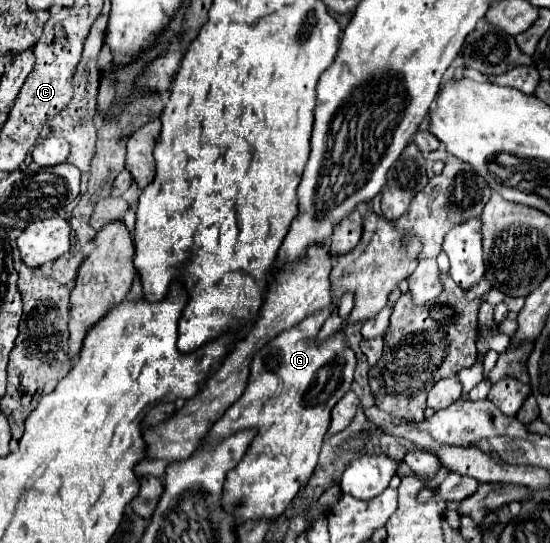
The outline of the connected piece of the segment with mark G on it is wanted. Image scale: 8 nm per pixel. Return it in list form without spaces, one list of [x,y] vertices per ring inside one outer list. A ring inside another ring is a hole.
[[[352,292],[342,294],[336,306],[318,310],[312,318],[304,318],[300,326],[292,326],[292,330],[284,330],[284,334],[272,338],[272,342],[254,354],[244,394],[212,426],[206,438],[208,444],[216,444],[244,428],[258,430],[248,452],[224,484],[224,508],[238,520],[272,520],[282,516],[314,472],[324,434],[330,426],[330,412],[350,390],[356,370],[356,354],[346,344],[346,332],[336,332],[324,342],[316,342],[316,338],[332,310],[344,320],[352,312],[352,306]]]

